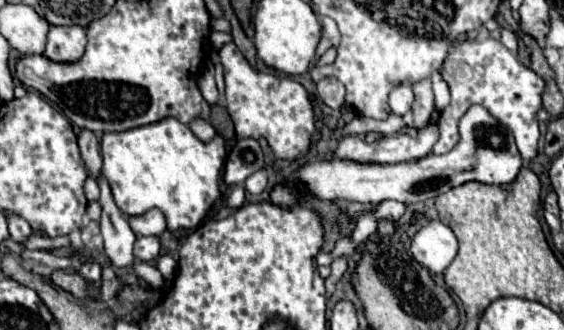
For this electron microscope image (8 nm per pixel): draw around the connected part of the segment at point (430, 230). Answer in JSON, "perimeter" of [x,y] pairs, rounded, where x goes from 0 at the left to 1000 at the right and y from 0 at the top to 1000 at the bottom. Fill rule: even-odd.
{"perimeter":[[[762,664],[727,730],[730,779],[766,827],[787,827],[812,767],[812,730],[801,694],[777,664]]]}

